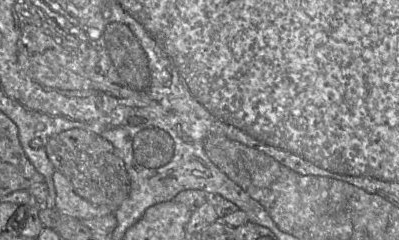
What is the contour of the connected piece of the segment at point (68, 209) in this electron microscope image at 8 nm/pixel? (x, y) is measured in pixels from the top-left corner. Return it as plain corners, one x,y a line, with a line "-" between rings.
59,171
53,173
53,183
55,186
55,209
60,214
85,220
99,218
111,214
107,206
93,205
87,200
77,195
70,181

